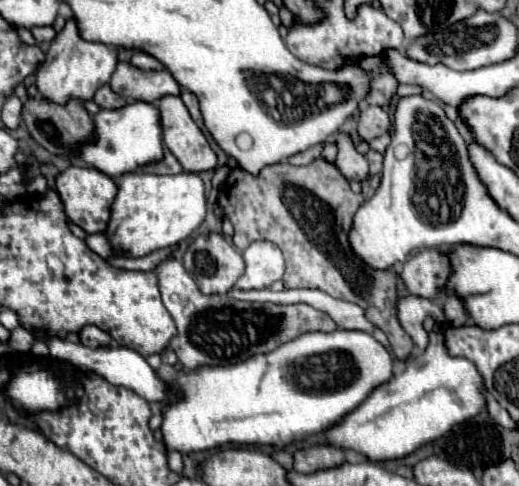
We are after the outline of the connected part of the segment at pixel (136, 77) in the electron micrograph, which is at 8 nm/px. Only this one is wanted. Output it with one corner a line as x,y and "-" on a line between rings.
129,62
117,64
117,70
113,72
109,84
119,96
123,96
129,102
141,100
151,104
167,94
179,96
179,90
181,90
169,70
145,72
131,66

